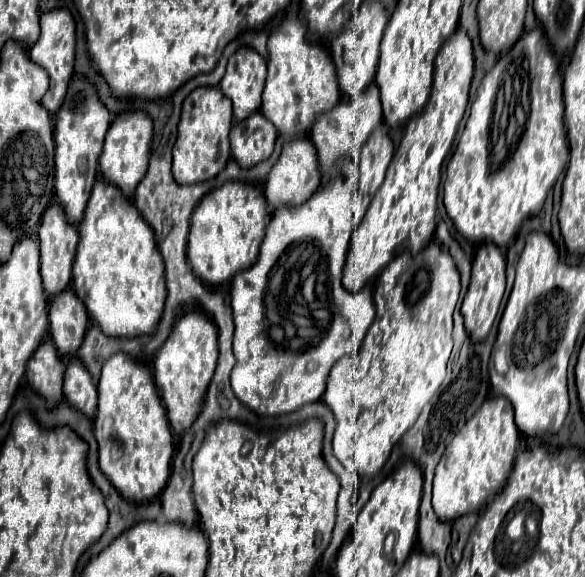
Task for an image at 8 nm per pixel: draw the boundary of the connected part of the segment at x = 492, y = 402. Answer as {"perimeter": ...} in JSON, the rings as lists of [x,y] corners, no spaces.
{"perimeter":[[[488,396],[476,414],[446,446],[432,482],[432,508],[440,520],[454,520],[482,508],[488,496],[500,492],[518,448],[518,428],[512,406],[504,396]]]}

